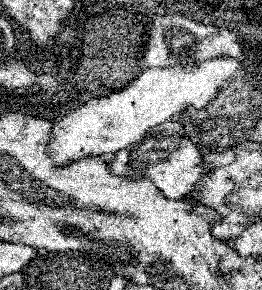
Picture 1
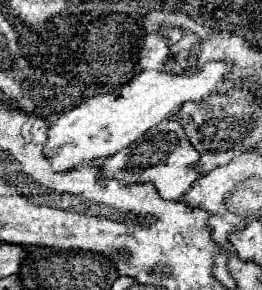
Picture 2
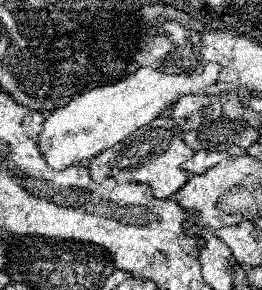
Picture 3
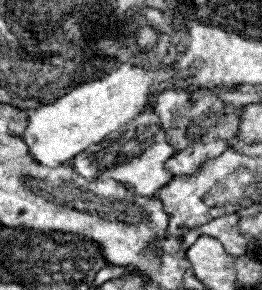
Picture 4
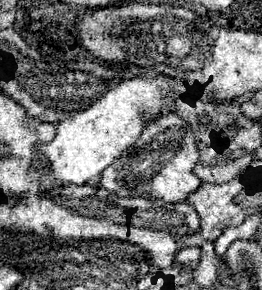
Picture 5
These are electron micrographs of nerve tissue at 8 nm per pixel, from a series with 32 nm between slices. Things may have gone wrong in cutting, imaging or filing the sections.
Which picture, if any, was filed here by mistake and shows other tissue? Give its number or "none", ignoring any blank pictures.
none

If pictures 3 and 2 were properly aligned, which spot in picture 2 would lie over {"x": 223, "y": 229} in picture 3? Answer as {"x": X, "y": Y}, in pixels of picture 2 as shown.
{"x": 230, "y": 230}

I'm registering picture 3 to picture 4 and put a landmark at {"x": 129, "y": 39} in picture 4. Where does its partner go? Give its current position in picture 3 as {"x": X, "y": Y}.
{"x": 145, "y": 48}

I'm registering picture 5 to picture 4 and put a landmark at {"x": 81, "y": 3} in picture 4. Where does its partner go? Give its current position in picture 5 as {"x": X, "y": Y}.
{"x": 100, "y": 10}

